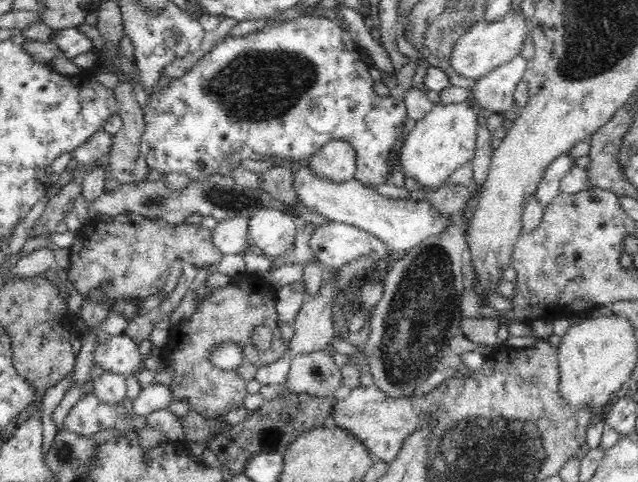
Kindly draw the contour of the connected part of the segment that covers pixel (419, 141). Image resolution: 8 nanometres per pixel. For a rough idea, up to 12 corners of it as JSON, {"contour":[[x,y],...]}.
{"contour":[[434,104],[403,141],[405,177],[439,189],[472,162],[484,112]]}

